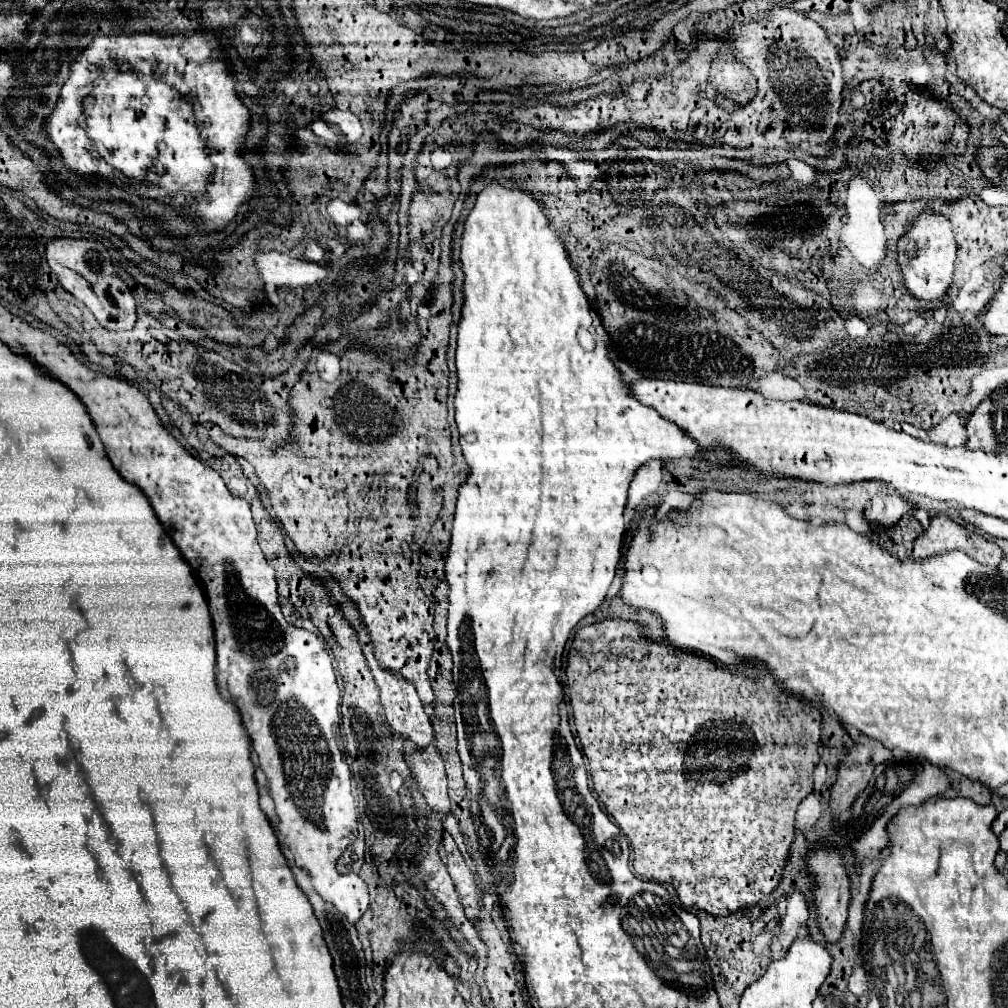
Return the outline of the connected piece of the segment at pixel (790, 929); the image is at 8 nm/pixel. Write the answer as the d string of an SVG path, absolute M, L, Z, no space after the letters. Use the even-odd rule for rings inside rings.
M794 891L788 897L788 905L786 905L786 915L782 917L782 945L784 949L790 947L790 943L806 933L806 923L808 923L810 911L808 911L808 899L800 893Z

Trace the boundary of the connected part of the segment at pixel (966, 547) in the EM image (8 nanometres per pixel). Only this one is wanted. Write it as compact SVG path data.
M934 517L930 527L914 543L914 559L928 559L946 551L964 551L968 557L982 565L998 567L1002 561L1002 551L996 543L986 541L982 535L968 531L966 527L954 523L948 517Z

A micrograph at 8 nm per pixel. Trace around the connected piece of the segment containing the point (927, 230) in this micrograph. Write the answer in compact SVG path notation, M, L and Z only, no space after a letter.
M922 213L916 219L914 227L898 241L898 263L900 263L898 273L902 275L906 289L914 297L928 303L940 299L946 293L948 285L952 283L954 259L956 259L956 241L952 235L952 225L946 217L936 213Z

